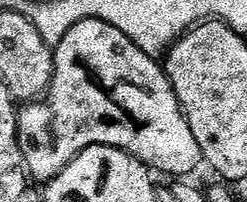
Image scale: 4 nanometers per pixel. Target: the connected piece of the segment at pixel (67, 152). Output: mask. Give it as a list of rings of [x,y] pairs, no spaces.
[[[101,19],[78,21],[69,31],[69,35],[65,35],[65,39],[61,39],[61,43],[54,46],[53,52],[55,55],[55,70],[53,71],[51,85],[47,88],[45,96],[38,101],[24,104],[19,109],[21,151],[25,151],[25,163],[36,182],[46,183],[52,181],[74,157],[81,155],[81,151],[85,151],[91,145],[108,145],[114,149],[123,149],[129,156],[143,162],[148,169],[154,171],[156,174],[168,173],[169,176],[175,177],[171,179],[186,178],[183,177],[186,173],[191,173],[198,165],[202,166],[204,164],[203,156],[201,155],[201,146],[197,144],[197,138],[193,136],[193,131],[189,128],[189,123],[185,119],[181,103],[173,91],[173,83],[169,83],[169,79],[167,78],[166,68],[156,58],[145,55],[145,51],[141,51],[141,47],[137,47],[137,43],[133,43],[133,39],[121,35],[121,31],[117,31],[117,27],[113,27]]]

